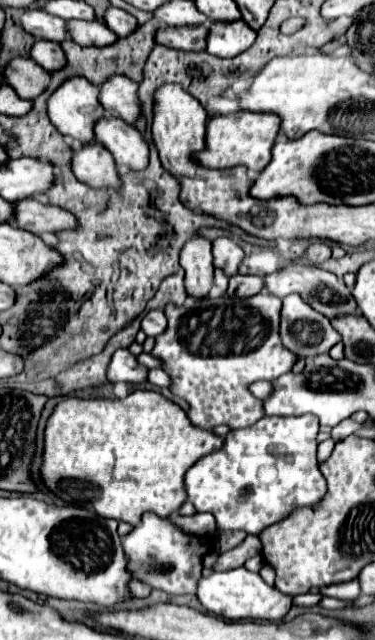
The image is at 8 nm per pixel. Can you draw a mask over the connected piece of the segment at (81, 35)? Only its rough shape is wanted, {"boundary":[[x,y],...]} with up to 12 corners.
{"boundary":[[67,21],[71,41],[111,45],[117,35],[101,21]]}

